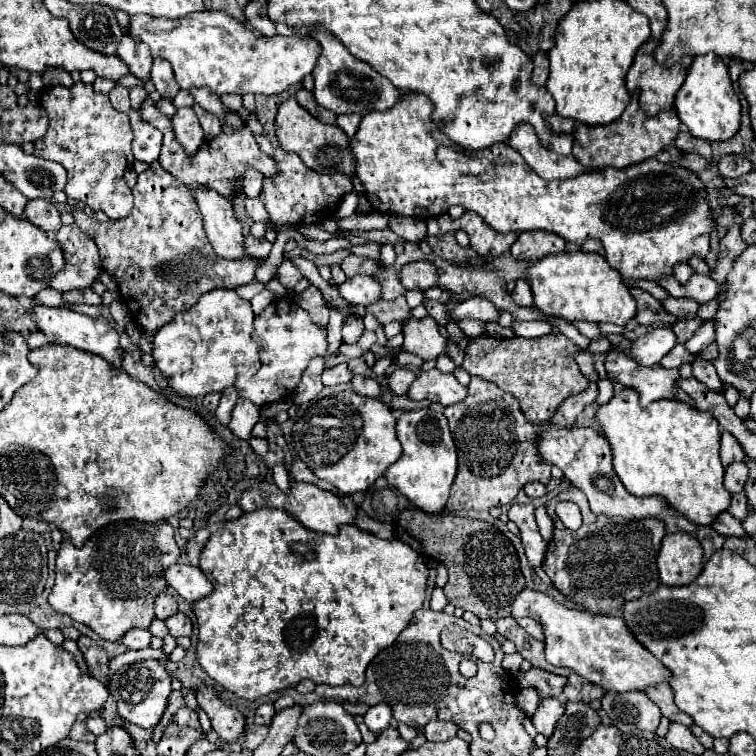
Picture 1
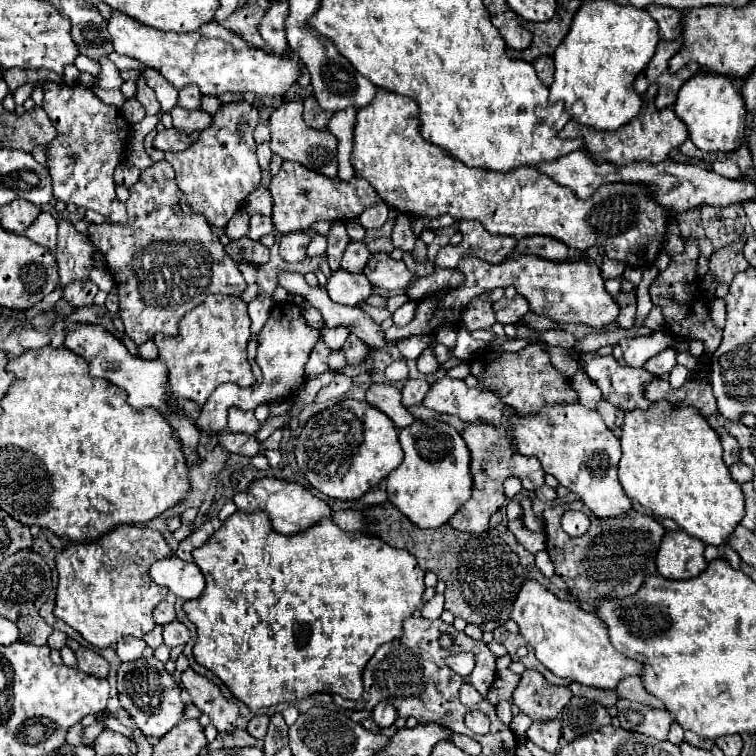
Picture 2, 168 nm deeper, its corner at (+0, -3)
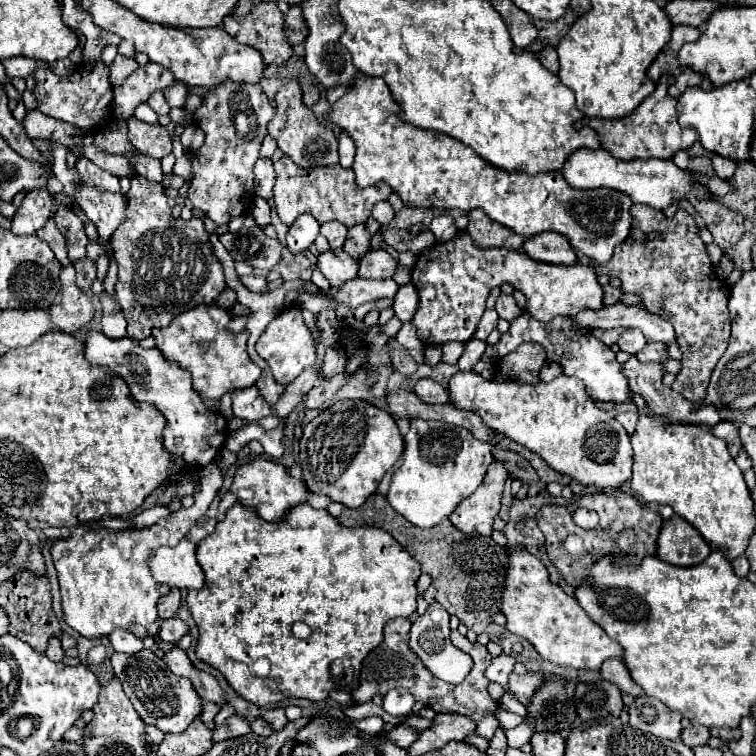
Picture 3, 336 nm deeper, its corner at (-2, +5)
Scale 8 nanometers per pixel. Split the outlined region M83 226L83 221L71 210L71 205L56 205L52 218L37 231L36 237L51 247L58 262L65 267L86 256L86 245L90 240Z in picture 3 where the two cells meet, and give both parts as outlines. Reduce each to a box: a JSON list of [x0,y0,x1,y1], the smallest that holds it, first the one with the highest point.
[[52,205,90,264],[36,218,70,267]]

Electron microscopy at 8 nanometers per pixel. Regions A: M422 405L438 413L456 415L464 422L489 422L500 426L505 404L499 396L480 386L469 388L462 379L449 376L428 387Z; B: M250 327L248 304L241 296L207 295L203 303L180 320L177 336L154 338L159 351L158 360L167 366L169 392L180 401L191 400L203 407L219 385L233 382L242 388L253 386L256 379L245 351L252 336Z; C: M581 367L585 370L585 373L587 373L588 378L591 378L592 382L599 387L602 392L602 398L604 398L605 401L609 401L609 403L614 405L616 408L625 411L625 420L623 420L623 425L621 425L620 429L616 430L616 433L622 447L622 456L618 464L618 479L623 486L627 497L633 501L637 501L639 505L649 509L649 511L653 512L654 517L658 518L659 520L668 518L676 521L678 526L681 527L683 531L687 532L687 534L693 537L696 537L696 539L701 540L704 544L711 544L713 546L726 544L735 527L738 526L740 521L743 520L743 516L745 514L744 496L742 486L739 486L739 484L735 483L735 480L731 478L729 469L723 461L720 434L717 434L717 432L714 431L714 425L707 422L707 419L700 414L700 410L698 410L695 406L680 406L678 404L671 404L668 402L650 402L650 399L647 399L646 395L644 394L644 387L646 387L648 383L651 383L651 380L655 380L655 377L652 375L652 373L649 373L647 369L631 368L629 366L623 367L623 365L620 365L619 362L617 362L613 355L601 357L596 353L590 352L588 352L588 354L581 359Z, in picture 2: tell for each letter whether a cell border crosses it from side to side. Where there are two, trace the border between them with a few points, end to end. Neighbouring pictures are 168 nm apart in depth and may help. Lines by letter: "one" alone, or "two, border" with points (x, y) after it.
A: one
B: one
C: two, border (653, 404), (646, 410), (634, 408), (625, 412)

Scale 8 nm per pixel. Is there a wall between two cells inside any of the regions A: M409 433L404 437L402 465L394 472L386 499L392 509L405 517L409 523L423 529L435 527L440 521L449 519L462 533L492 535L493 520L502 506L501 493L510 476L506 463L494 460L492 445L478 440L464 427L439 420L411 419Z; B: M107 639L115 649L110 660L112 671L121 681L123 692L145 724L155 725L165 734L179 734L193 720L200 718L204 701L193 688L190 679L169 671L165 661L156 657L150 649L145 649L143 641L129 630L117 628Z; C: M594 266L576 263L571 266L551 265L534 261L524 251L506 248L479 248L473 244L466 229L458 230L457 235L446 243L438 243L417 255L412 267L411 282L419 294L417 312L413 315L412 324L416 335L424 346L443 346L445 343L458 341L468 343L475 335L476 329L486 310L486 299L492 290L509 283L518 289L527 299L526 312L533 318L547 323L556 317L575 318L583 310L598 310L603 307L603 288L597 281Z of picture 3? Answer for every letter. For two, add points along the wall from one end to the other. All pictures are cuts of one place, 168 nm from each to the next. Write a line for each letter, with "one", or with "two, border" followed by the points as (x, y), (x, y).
A: two, border (494, 460), (487, 468), (478, 487), (448, 517)
B: two, border (143, 648), (134, 654), (115, 652)
C: one

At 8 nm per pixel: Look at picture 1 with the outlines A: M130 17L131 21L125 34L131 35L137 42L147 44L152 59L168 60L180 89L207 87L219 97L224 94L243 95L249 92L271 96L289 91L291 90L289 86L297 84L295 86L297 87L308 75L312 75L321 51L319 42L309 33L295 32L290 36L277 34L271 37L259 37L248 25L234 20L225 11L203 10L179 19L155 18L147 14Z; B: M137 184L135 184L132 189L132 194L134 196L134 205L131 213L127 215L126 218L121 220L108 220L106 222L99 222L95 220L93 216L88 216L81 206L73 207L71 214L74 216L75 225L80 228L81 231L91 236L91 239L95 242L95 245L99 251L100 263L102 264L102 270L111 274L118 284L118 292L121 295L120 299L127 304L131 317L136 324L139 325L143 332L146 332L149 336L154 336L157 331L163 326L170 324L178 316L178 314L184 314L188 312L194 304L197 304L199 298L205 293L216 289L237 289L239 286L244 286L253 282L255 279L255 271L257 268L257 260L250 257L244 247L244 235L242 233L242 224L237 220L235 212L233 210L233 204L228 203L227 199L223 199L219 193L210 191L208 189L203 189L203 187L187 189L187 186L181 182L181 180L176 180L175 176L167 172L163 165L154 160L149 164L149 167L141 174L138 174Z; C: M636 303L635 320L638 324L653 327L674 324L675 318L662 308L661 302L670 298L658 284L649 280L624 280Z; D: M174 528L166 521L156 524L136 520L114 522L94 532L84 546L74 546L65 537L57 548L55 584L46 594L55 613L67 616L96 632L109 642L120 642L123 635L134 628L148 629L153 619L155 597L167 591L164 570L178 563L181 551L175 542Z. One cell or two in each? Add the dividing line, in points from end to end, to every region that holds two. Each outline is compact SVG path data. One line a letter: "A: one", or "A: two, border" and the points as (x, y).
A: one
B: two, border (190, 189), (202, 217), (206, 237), (214, 251), (224, 259), (250, 258)
C: two, border (629, 288), (632, 286), (646, 290), (660, 302)
D: one

